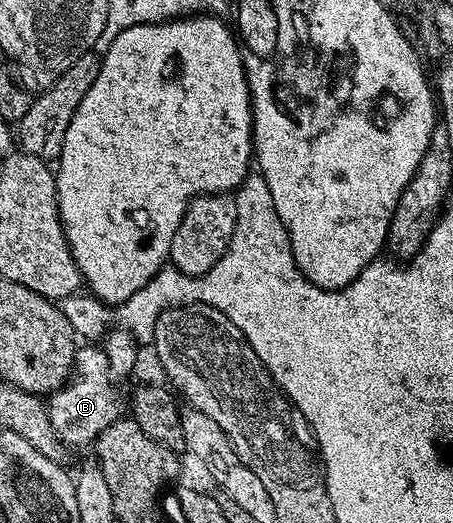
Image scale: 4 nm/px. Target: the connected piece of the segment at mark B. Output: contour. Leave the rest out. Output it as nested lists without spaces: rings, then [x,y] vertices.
[[[84,345],[77,350],[74,370],[67,383],[58,391],[47,396],[50,425],[61,442],[67,446],[80,447],[93,444],[95,439],[109,425],[121,418],[126,411],[126,403],[120,400],[118,392],[112,388],[108,369],[108,358],[96,345]]]

